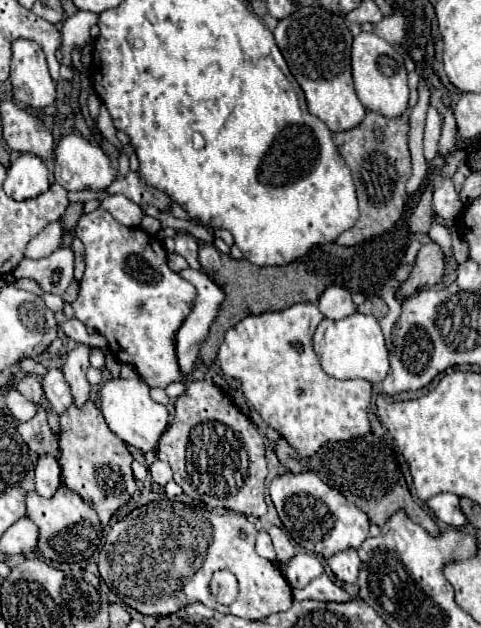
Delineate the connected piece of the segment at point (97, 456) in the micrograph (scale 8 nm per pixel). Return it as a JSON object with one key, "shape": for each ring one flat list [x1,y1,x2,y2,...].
{"shape":[[89,399,83,407,73,403,61,415,59,433,53,433,47,421,39,427,39,433,43,435,43,445,47,449,31,451,35,451,37,455,53,455,61,465,65,485,71,491,79,493,79,497,97,511,101,523,107,525,113,513,133,497,133,493,137,491,137,483,131,469,133,455,129,453,127,445,109,431,97,403,93,399]]}

